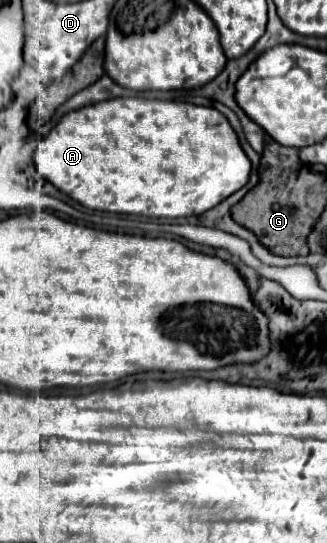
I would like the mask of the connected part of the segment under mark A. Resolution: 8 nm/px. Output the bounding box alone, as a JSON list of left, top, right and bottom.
[35,97,251,219]

